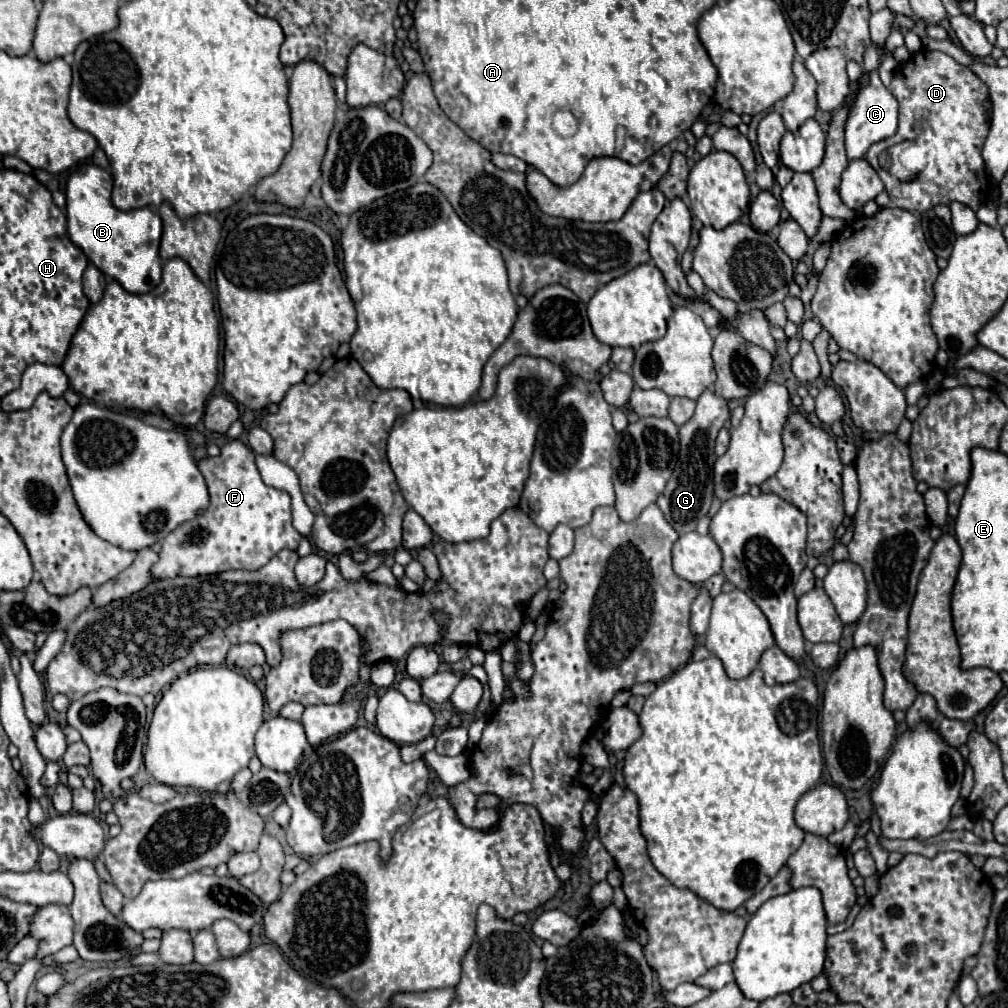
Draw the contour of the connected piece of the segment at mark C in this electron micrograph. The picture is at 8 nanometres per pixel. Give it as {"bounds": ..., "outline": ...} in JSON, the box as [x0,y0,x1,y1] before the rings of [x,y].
{"bounds":[845,70,899,160],"outline":[[[877,70],[872,72],[869,76],[869,84],[865,88],[861,88],[861,92],[859,92],[859,96],[851,108],[849,120],[845,124],[845,148],[847,148],[849,160],[863,158],[871,144],[893,136],[897,130],[897,108],[899,108],[899,104],[897,104],[895,96],[883,86],[883,82],[879,80],[877,74]]]}

